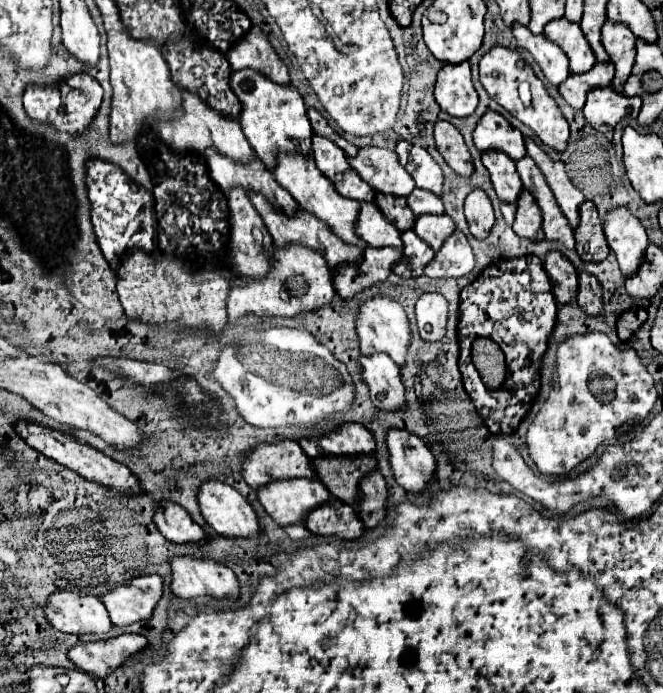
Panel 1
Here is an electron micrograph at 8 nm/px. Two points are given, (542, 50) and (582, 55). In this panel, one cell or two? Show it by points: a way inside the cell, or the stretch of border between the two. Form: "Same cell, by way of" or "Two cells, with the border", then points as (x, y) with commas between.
Two cells, with the border (544, 34), (546, 40), (551, 41), (551, 43), (554, 43), (555, 45), (558, 45), (565, 52), (565, 55), (568, 57), (569, 60), (570, 74)

